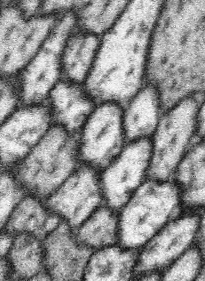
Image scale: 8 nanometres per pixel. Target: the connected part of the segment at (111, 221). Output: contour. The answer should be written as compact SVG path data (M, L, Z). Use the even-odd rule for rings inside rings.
M104 203L96 211L90 213L90 217L82 223L82 227L76 229L78 241L92 245L94 249L100 249L104 245L114 245L120 241L120 211L108 209Z

